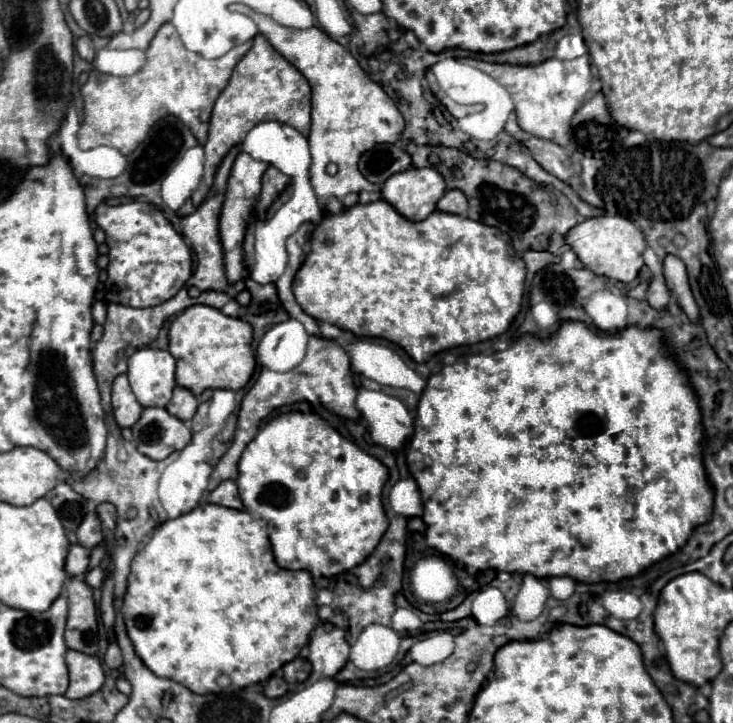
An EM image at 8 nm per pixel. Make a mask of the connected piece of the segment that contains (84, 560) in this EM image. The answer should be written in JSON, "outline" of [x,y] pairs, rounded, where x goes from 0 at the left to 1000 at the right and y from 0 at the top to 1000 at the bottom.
{"outline":[[[108,751],[97,754],[94,768],[91,768],[91,779],[89,779],[89,787],[91,787],[94,798],[119,790],[119,784],[121,784],[121,765],[124,765],[124,759],[116,759]]]}

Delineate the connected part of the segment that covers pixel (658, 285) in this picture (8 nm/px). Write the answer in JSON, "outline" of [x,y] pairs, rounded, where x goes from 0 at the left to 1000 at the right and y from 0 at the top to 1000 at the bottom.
{"outline":[[[891,383],[888,394],[883,400],[883,416],[896,430],[910,427],[910,422],[913,422],[913,402],[910,402],[910,394],[907,394],[905,383]]]}

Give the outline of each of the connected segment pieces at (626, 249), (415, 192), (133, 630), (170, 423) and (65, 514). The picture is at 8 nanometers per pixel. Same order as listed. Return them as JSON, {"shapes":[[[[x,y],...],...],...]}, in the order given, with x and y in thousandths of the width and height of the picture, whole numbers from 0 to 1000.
{"shapes":[[[[823,297],[823,300],[798,303],[795,308],[784,311],[774,322],[771,333],[787,350],[795,369],[814,380],[842,386],[850,391],[861,391],[861,389],[866,389],[872,372],[877,369],[877,347],[883,342],[880,328],[877,328],[874,317],[869,317],[858,303],[853,303],[847,297],[836,297],[836,300]]],[[[555,234],[525,250],[520,272],[531,278],[558,306],[577,306],[591,292],[607,267],[604,245],[588,234]]],[[[280,696],[280,698],[266,701],[263,707],[241,715],[241,718],[231,718],[231,721],[220,723],[211,732],[211,737],[206,740],[203,751],[184,768],[184,773],[179,779],[176,809],[173,809],[171,834],[168,834],[165,848],[168,848],[168,856],[171,856],[176,884],[184,895],[184,903],[198,914],[198,920],[214,936],[236,939],[236,942],[252,947],[258,956],[263,956],[269,961],[282,961],[284,959],[302,959],[311,954],[323,956],[323,953],[332,953],[337,947],[359,945],[378,925],[383,925],[389,917],[400,914],[411,903],[411,898],[422,889],[422,876],[435,862],[435,853],[432,853],[435,840],[430,834],[430,826],[432,826],[432,815],[427,809],[422,790],[394,790],[394,787],[383,787],[375,779],[362,721],[348,718],[337,707],[323,707],[323,704],[312,704],[312,701],[304,701],[304,698]]],[[[220,563],[195,566],[192,580],[179,591],[179,596],[184,618],[206,635],[225,635],[236,624],[252,621],[261,610],[261,596],[252,585]]],[[[80,668],[67,685],[64,690],[72,696],[72,701],[78,704],[80,715],[86,718],[89,732],[102,734],[108,729],[108,723],[113,721],[116,712],[116,698],[119,693],[102,682],[91,668]]]]}

